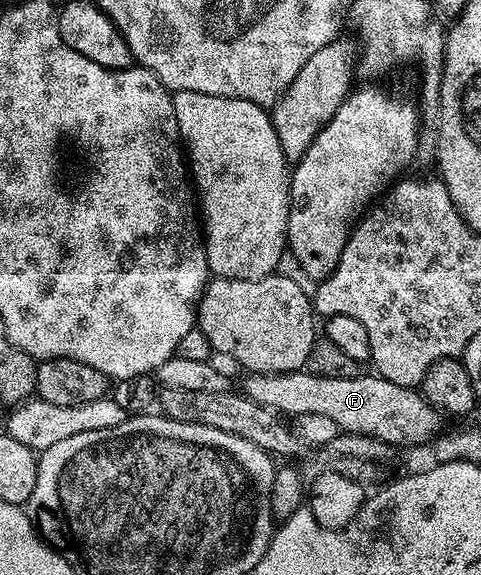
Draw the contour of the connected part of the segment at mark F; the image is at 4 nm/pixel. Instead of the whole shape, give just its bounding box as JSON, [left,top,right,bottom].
[242,371,441,447]

